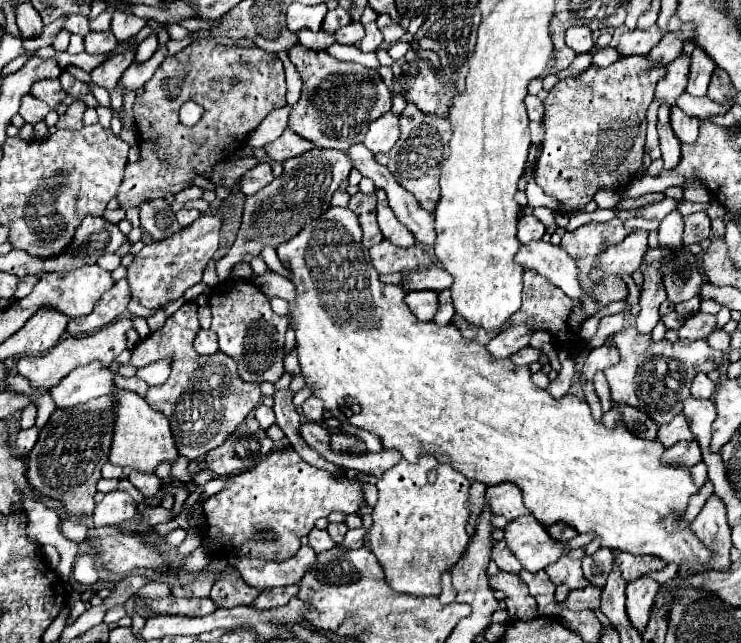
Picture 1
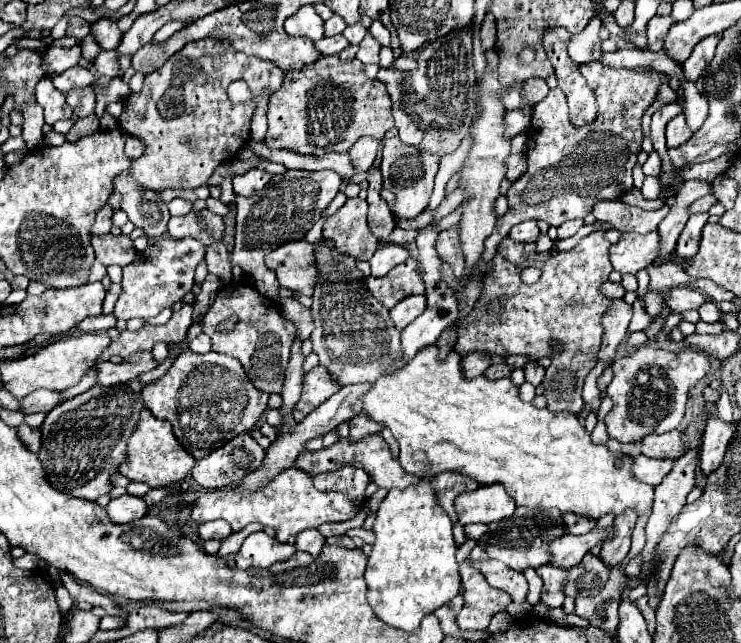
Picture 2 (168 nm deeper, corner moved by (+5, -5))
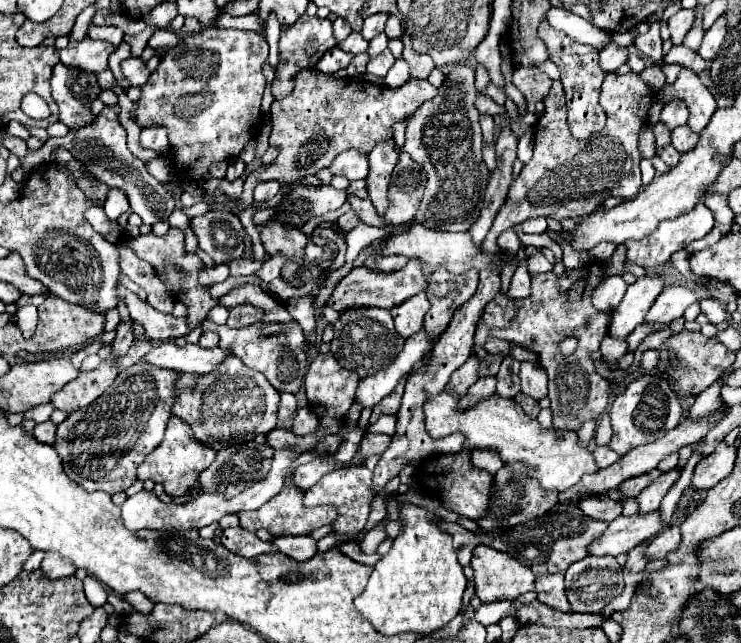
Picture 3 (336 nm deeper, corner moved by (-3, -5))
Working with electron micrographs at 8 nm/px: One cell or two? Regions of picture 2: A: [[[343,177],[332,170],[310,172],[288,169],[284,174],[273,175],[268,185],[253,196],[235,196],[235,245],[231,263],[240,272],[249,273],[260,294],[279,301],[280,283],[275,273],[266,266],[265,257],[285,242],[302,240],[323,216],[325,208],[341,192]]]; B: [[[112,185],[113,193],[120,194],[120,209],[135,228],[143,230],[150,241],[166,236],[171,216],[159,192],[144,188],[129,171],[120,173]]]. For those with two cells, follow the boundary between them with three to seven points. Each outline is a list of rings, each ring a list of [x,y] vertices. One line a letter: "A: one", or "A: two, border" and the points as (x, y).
A: one
B: one

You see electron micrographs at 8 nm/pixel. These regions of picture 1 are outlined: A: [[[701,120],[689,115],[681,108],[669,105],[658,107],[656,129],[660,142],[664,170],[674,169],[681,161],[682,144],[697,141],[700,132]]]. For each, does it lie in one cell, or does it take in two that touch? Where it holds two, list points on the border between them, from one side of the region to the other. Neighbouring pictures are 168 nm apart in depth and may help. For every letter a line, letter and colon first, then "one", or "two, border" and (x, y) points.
A: two, border (670, 108), (670, 127), (682, 143)

